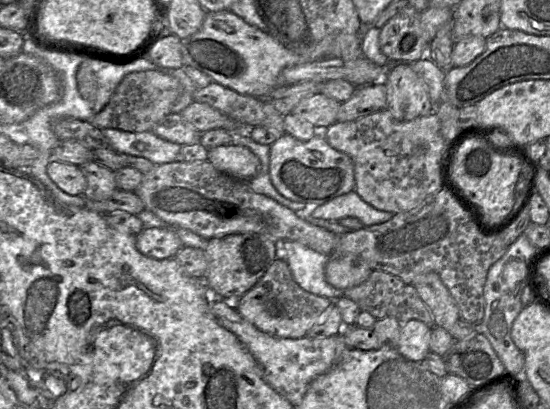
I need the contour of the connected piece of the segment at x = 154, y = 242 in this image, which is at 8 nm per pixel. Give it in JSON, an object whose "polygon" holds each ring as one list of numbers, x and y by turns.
{"polygon":[[172,227,144,228,135,235,135,242,143,255,158,260,174,257,183,247]]}

